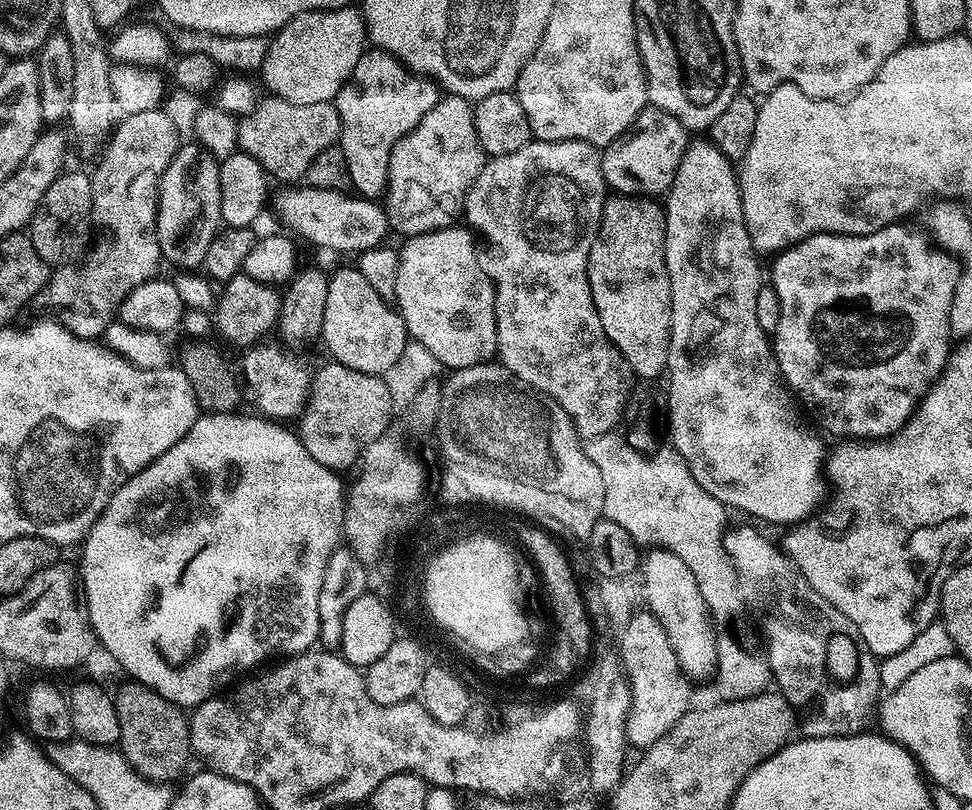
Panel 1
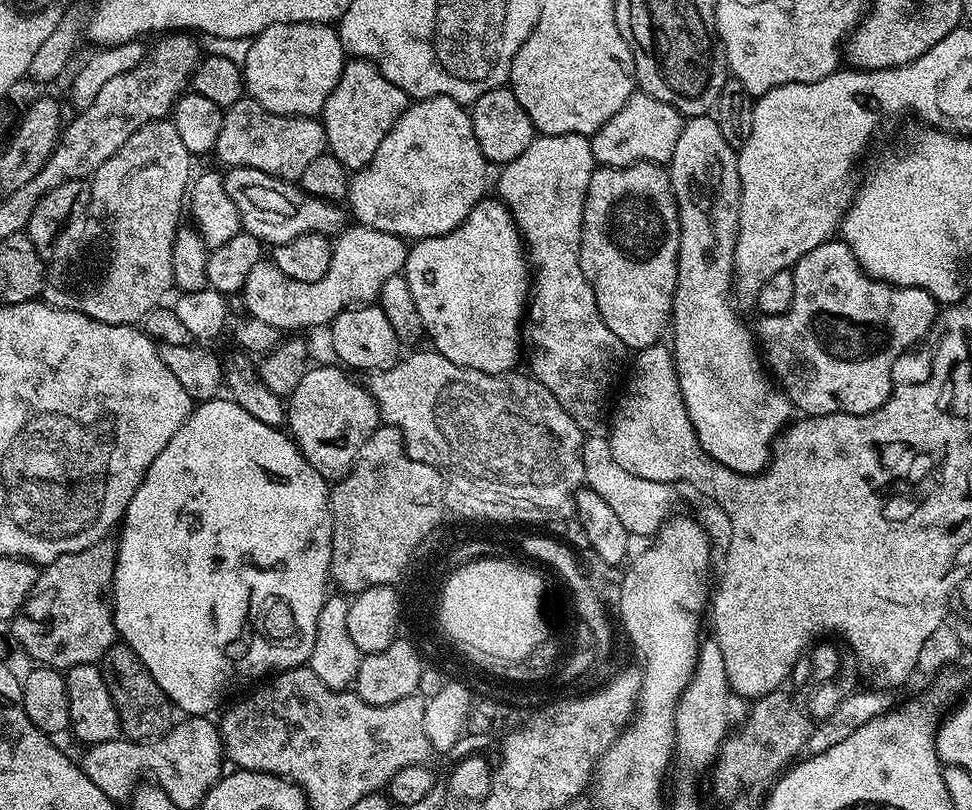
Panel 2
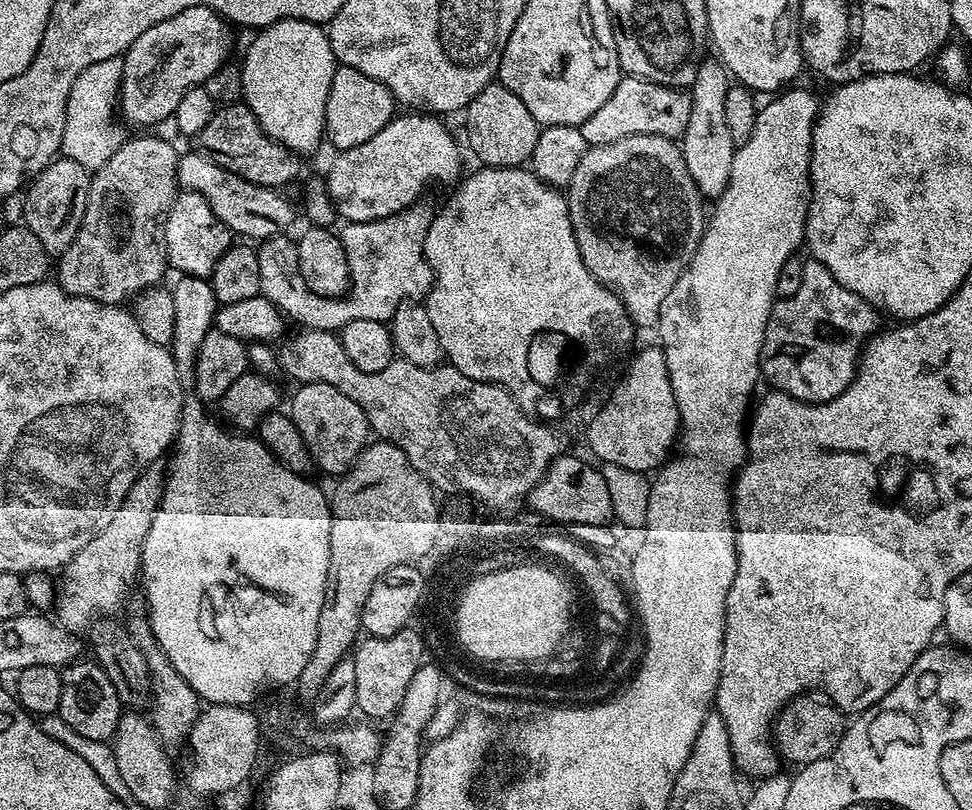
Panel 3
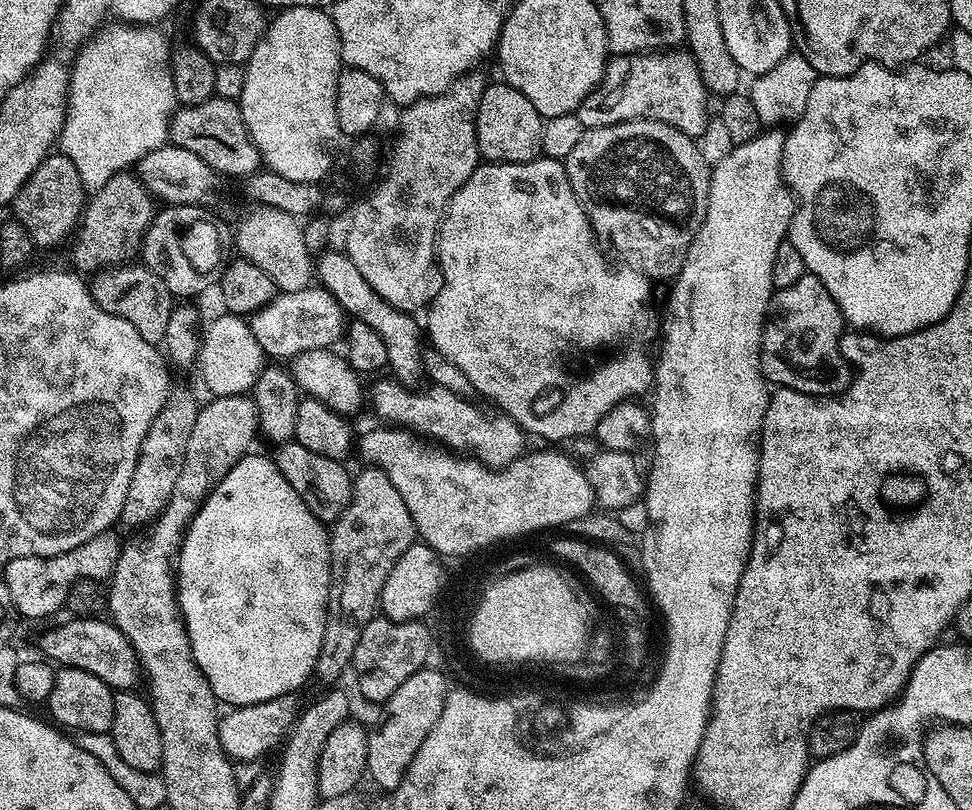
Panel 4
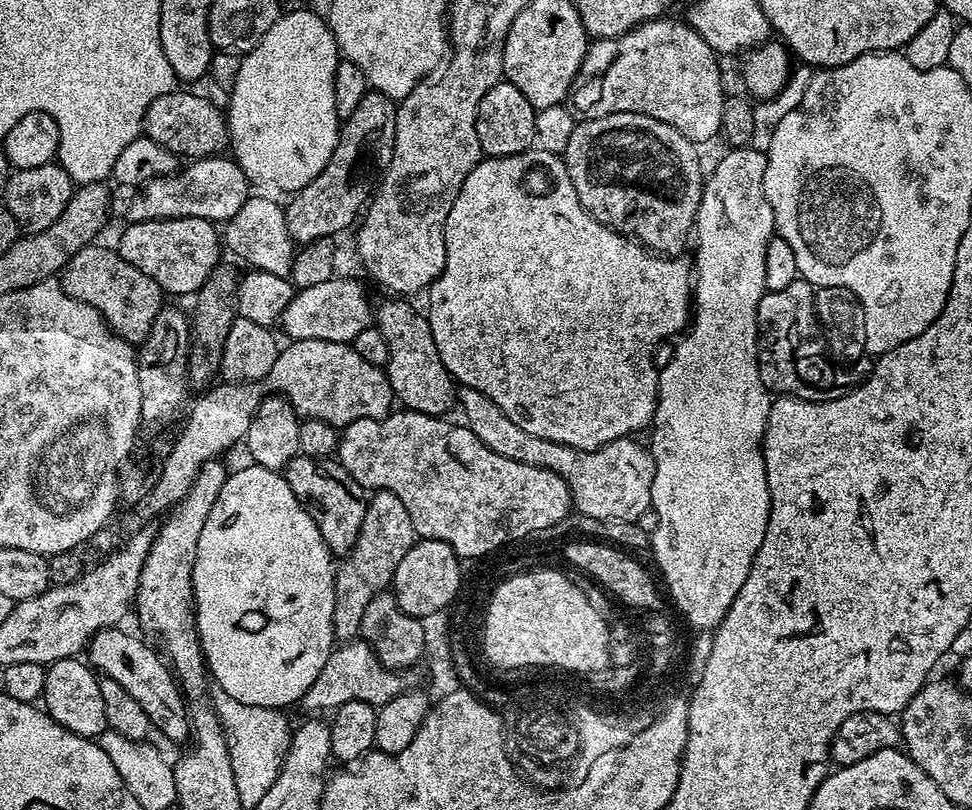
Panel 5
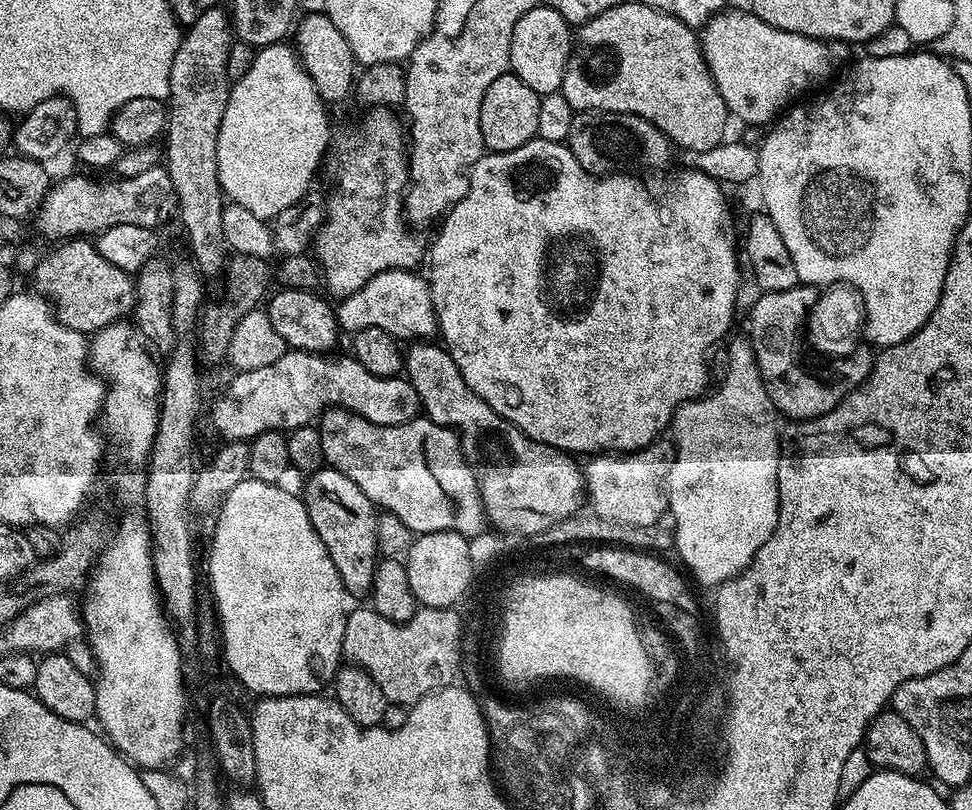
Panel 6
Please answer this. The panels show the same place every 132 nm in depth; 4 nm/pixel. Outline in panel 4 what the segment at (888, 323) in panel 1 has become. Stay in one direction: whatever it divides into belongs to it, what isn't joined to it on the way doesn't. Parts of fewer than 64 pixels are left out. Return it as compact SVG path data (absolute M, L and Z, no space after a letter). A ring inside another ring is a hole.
M806 274L798 278L794 286L775 289L768 304L764 335L760 337L760 370L765 381L776 388L798 390L811 396L834 396L843 392L850 379L850 365L837 352L838 336L832 333L832 324L844 323L844 315L834 298L830 298L830 290L826 290L826 286L822 286L820 279L814 275Z

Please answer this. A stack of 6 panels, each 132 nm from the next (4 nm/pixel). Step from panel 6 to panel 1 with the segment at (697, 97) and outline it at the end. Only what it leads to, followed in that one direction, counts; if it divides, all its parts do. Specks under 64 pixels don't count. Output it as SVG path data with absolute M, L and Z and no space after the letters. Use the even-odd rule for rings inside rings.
M645 106L640 111L638 118L627 128L614 142L603 145L600 152L600 165L604 175L605 185L613 193L621 196L642 196L645 198L656 198L667 193L674 182L674 174L678 170L678 162L682 162L682 154L688 149L690 133L678 122L676 116L666 114L666 110Z

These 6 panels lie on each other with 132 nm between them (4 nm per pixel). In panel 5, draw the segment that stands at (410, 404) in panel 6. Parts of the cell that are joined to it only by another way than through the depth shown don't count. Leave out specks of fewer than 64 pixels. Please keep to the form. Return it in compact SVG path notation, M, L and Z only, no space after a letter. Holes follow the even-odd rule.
M300 339L287 343L275 359L273 369L262 380L253 380L250 383L220 382L200 395L202 396L190 410L182 432L176 440L173 439L169 452L163 457L154 487L138 503L127 509L128 512L121 518L120 526L124 533L137 532L151 523L156 516L161 517L176 507L189 492L193 478L197 476L198 470L205 462L217 459L224 454L222 452L243 441L246 430L250 428L253 414L267 395L281 395L291 403L298 416L303 419L324 421L338 430L342 430L350 422L360 421L362 417L371 420L384 419L393 409L396 400L387 373L383 369L359 357L358 352L349 344L325 342L321 339Z

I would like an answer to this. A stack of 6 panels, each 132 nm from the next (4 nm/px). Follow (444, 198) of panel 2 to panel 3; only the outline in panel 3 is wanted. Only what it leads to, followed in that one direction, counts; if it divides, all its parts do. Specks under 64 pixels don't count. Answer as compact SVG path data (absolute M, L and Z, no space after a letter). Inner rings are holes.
M418 110L411 111L414 112L412 114L404 114L402 116L397 115L393 117L392 121L390 121L385 127L382 128L378 132L378 134L374 135L370 138L369 141L364 142L360 146L351 147L350 150L341 152L339 151L336 154L336 158L334 162L331 164L328 170L328 176L325 177L325 191L328 193L328 196L335 204L337 215L341 219L348 219L349 223L368 223L370 221L376 221L378 218L389 217L390 214L401 212L403 209L412 207L415 203L417 203L421 196L420 194L423 192L425 186L430 184L436 184L438 182L442 184L451 185L455 183L463 173L462 170L462 160L460 158L460 150L453 138L453 136L448 132L447 128L439 121L441 120L437 115L421 112Z

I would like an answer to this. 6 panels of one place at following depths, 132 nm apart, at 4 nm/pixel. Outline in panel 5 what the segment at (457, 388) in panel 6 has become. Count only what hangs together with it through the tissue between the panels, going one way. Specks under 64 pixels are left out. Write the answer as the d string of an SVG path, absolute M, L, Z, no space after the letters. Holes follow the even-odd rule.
M388 298L374 312L375 327L386 338L388 363L386 373L395 399L409 412L443 417L454 408L454 381L434 346L434 334L423 311L404 298Z

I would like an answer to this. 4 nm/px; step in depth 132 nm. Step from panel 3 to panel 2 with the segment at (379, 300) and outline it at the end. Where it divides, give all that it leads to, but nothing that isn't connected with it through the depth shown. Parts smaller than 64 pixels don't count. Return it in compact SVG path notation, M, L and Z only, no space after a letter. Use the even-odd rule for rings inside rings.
M361 226L353 227L345 227L335 237L326 282L298 282L284 274L271 259L262 258L258 266L250 270L250 278L246 278L244 283L243 311L253 320L266 322L266 326L287 330L320 328L323 324L325 327L331 325L333 318L346 308L371 305L379 297L382 286L386 286L386 278L403 273L409 245L403 236Z

